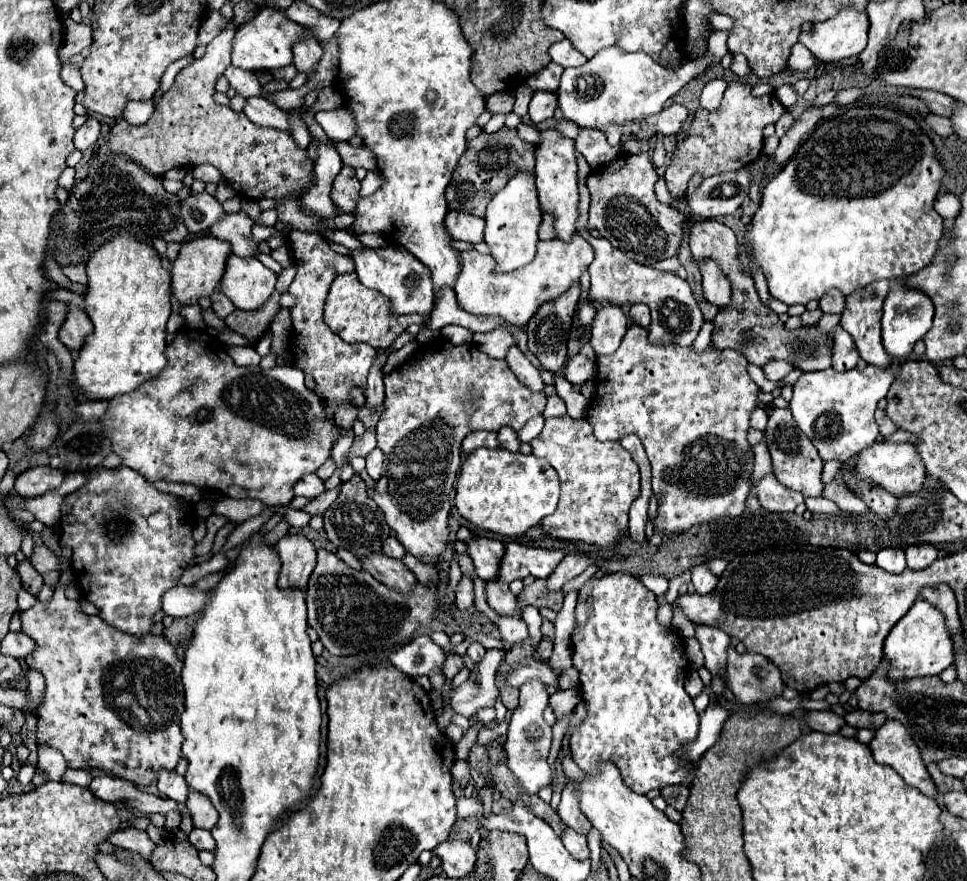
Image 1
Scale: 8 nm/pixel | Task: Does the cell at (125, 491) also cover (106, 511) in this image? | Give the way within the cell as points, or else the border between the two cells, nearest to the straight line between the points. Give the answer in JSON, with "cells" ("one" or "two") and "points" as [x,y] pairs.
{"cells":"one","points":[[118,503]]}

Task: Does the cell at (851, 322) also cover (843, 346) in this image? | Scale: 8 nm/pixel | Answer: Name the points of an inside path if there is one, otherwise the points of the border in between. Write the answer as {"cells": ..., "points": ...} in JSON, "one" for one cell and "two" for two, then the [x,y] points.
{"cells":"two","points":[[839,326],[852,337],[861,359]]}

